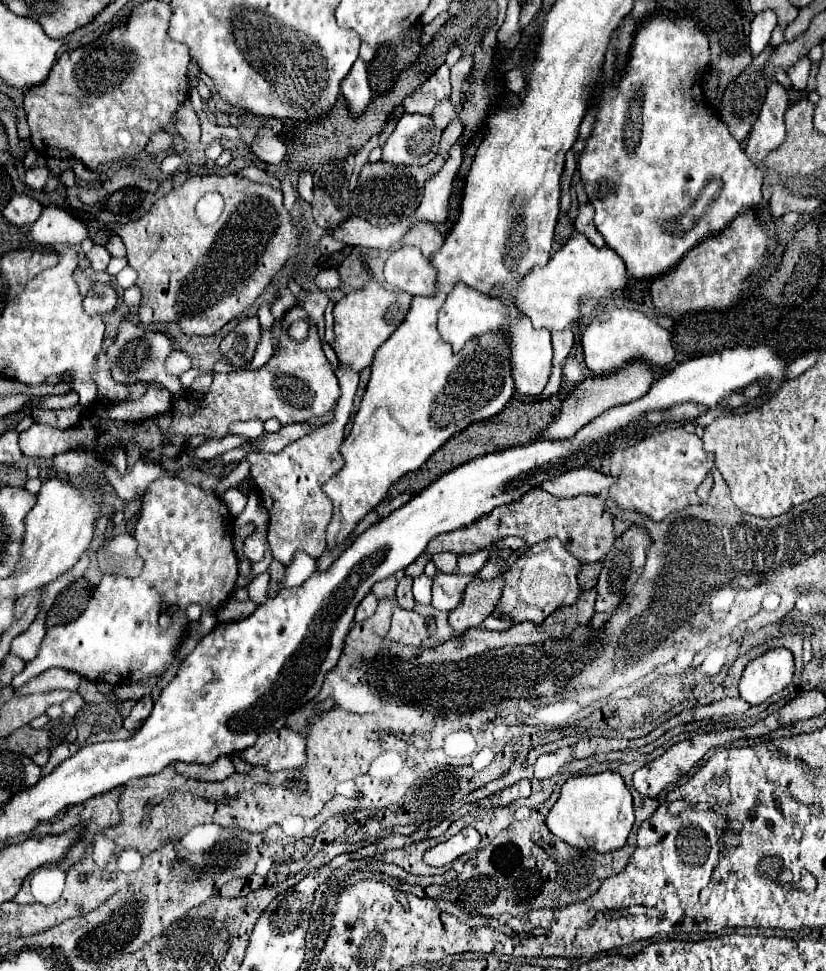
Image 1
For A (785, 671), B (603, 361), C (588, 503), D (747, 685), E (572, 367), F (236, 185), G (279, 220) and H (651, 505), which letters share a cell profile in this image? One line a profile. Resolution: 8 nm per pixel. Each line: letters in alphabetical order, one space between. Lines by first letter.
A D
B
C
E
F G
H

